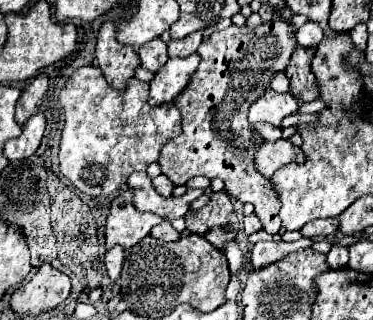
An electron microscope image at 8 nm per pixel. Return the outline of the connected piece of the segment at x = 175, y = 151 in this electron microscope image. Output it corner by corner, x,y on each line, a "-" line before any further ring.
278,17
262,23
256,31
230,25
224,31
212,33
210,39
198,47
202,61
188,89
172,101
182,115
182,133
164,145
158,159
162,173
168,175
174,185
184,185
194,175
224,179
224,191
242,203
252,203
264,231
272,235
282,227
278,217
280,201
270,179
254,169
252,157
264,139
250,131
248,107
270,85
272,73
288,67
288,59
296,47
292,31
294,27

